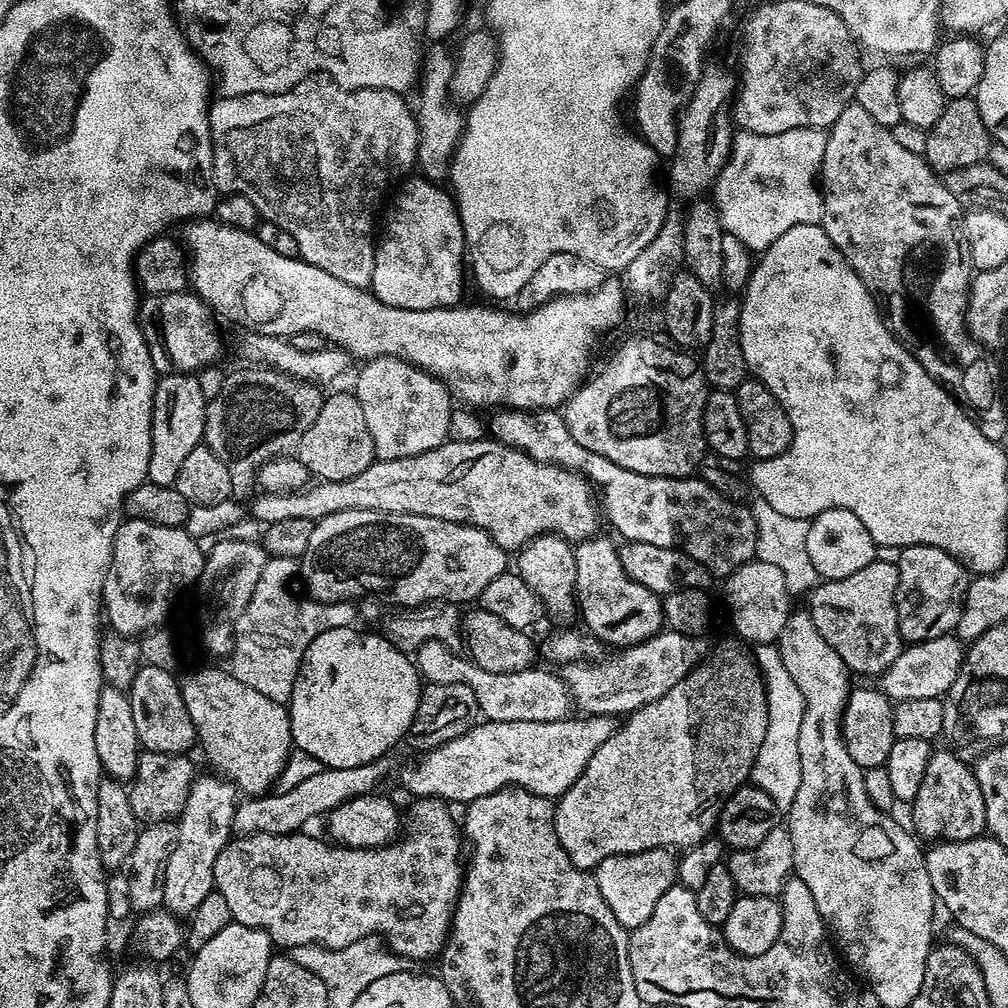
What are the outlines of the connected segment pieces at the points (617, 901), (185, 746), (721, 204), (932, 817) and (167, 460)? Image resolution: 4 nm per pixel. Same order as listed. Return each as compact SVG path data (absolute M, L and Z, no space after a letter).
M655 848L624 856L611 856L597 866L594 875L598 890L602 894L602 898L606 898L606 906L610 906L610 910L614 910L614 918L618 918L618 922L623 928L631 930L642 926L642 922L646 922L646 918L650 918L650 914L654 914L654 902L658 902L658 898L662 898L662 894L666 894L666 890L670 890L670 886L677 883L677 863L677 857L669 849Z
M144 664L136 673L127 695L133 708L134 725L141 749L175 756L191 753L192 744L194 748L198 740L196 727L190 718L190 710L186 710L180 680L171 671Z
M795 128L769 136L741 131L714 185L716 213L725 232L734 234L754 254L763 254L786 230L799 224L820 224L824 197L818 177L827 141L818 128Z
M950 750L943 751L933 751L926 766L926 778L922 778L922 787L910 801L913 824L911 827L921 841L928 840L927 842L974 840L983 837L988 823L986 806L982 790L976 781L976 773Z
M192 374L161 375L156 382L156 389L150 393L150 443L148 445L147 483L158 486L173 486L181 479L186 458L190 450L201 447L204 438L204 419L206 418L206 395L204 388Z

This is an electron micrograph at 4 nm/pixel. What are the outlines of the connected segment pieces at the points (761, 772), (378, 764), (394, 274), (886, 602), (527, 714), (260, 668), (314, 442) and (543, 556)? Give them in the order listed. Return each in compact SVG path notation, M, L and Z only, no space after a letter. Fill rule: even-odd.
M775 644L755 645L754 659L760 667L760 675L764 677L764 687L768 695L768 725L766 738L762 738L762 746L756 755L750 780L755 787L770 794L777 813L784 814L791 808L794 798L805 783L798 756L798 730L802 730L804 699L802 690L798 690L794 678L790 678L786 666L782 666L782 658Z
M380 757L363 763L362 766L344 768L322 768L318 774L306 778L293 790L283 793L265 794L261 797L241 801L234 809L231 831L238 836L256 835L268 832L272 835L291 835L299 831L308 820L327 815L340 804L358 797L371 795L375 788L390 772L389 757ZM244 802L244 803L242 803Z
M423 183L414 185L396 200L384 240L382 232L376 249L370 291L386 306L402 310L454 308L461 303L464 276L466 280L464 231L449 197L435 192L431 183Z
M877 558L857 573L841 580L824 580L810 593L810 619L816 635L829 649L837 652L849 673L861 672L878 678L900 657L902 641L896 627L896 591L900 585L900 570L883 558Z
M430 640L422 645L414 653L416 671L430 684L461 684L470 686L474 690L474 698L478 698L480 716L485 721L505 720L506 722L550 722L551 720L562 720L569 715L570 693L568 685L564 683L559 675L551 676L548 672L515 672L514 674L490 674L490 670L482 670L467 655L448 648L439 640Z
M275 557L269 563L264 576L258 582L246 610L234 625L234 639L230 645L232 665L230 671L238 682L258 690L278 704L287 705L292 699L296 676L304 661L306 650L320 632L343 625L343 607L323 604L295 596L288 589L288 579L296 572L297 561L290 557Z
M351 391L325 395L322 410L318 410L318 418L314 418L314 426L302 434L298 457L320 482L354 478L354 474L362 474L362 470L374 463L377 459L374 440L370 438L362 406Z
M547 535L535 536L533 540L519 549L514 560L515 571L534 590L534 594L540 599L540 607L545 617L553 620L553 625L568 626L578 616L576 602L576 553L573 545L560 536Z

